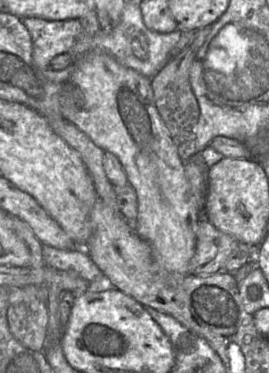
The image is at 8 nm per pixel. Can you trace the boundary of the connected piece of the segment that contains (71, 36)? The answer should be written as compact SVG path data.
M27 17L23 19L31 35L33 43L33 62L40 70L50 69L50 62L58 55L68 53L79 39L86 34L78 19L49 21L41 18Z

